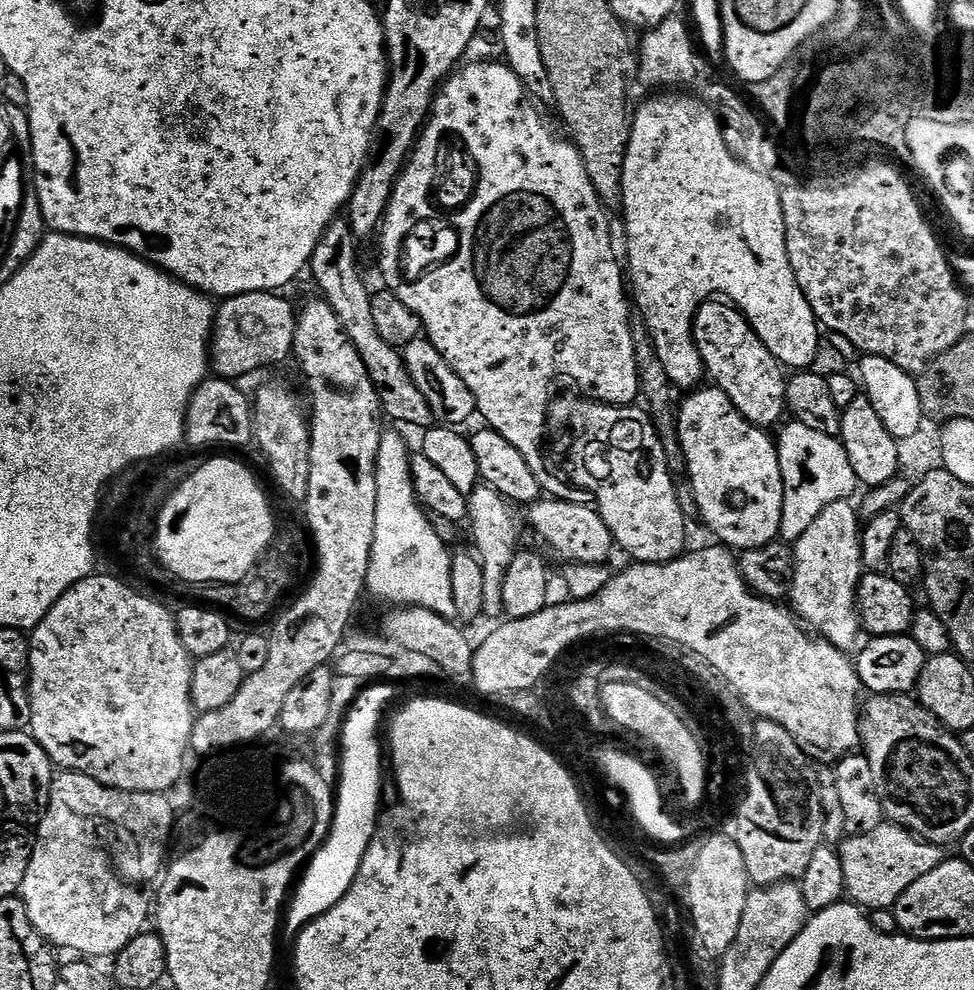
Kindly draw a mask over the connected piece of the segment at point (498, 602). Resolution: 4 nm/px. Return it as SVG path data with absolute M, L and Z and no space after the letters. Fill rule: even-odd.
M487 486L477 487L468 498L467 523L472 524L472 540L476 543L475 555L480 558L484 588L484 615L499 617L504 611L502 602L502 582L506 578L506 570L515 558L516 545L516 516L512 513L513 505L503 496Z

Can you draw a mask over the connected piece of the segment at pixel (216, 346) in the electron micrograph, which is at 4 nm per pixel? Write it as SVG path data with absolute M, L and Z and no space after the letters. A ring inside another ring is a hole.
M251 292L250 294L238 294L237 296L229 296L223 301L224 305L219 305L212 329L212 339L210 341L210 368L219 379L231 380L233 382L240 382L243 376L252 376L259 368L272 368L275 364L280 364L284 359L293 355L292 347L294 346L294 334L296 333L296 317L298 315L297 309L292 309L292 304L288 300L283 300L283 295L274 292Z

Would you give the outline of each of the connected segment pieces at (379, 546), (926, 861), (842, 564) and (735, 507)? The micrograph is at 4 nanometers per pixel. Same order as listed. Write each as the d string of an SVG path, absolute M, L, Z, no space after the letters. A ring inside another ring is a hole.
M385 431L380 437L378 458L376 459L376 485L378 486L378 514L374 526L374 546L368 567L369 593L373 592L388 606L407 606L425 608L439 616L455 617L454 590L450 586L450 566L453 553L449 545L438 538L438 534L429 529L427 514L419 500L410 478L410 451L408 444L396 432Z
M891 822L877 823L876 827L859 834L861 836L852 836L844 845L839 845L838 851L842 858L842 871L846 873L847 899L865 910L895 909L898 898L902 898L902 894L906 894L906 890L910 890L910 886L914 886L922 874L930 874L930 870L934 870L946 859L945 849L941 845L921 840L919 836Z
M852 500L830 502L830 506L826 506L826 510L818 514L818 518L814 518L810 530L806 530L802 538L794 541L796 561L790 593L790 601L792 600L793 604L791 607L813 629L821 628L824 631L821 633L831 640L835 648L846 653L851 653L861 643L862 625L860 614L856 610L856 595L860 578L866 572L860 545L862 520L858 512L856 517L852 506Z
M715 386L697 387L689 391L688 396L678 408L677 430L681 438L682 450L688 463L686 480L692 484L694 498L700 510L699 517L704 518L708 528L717 536L721 545L732 550L765 548L780 535L782 522L782 502L784 501L784 483L780 469L780 453L775 439L768 437L765 429L754 426L726 398L721 388Z

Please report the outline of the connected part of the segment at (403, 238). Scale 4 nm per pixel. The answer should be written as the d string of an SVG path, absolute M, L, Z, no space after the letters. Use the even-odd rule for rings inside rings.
M450 130L446 134L442 146L440 146L438 160L434 162L434 176L432 176L430 188L426 192L428 218L434 224L420 226L420 222L414 224L414 220L400 220L400 230L392 230L392 250L388 250L388 258L396 262L396 272L392 272L392 274L404 276L406 280L410 280L410 276L420 274L430 264L439 262L442 259L442 249L447 252L454 252L456 236L452 232L443 230L446 228L446 212L454 212L459 206L463 211L468 209L468 202L476 194L476 188L474 188L476 162L478 162L476 154L472 151L468 140L465 140L465 138L458 140L458 134L454 130ZM416 226L420 226L420 228L416 228Z

